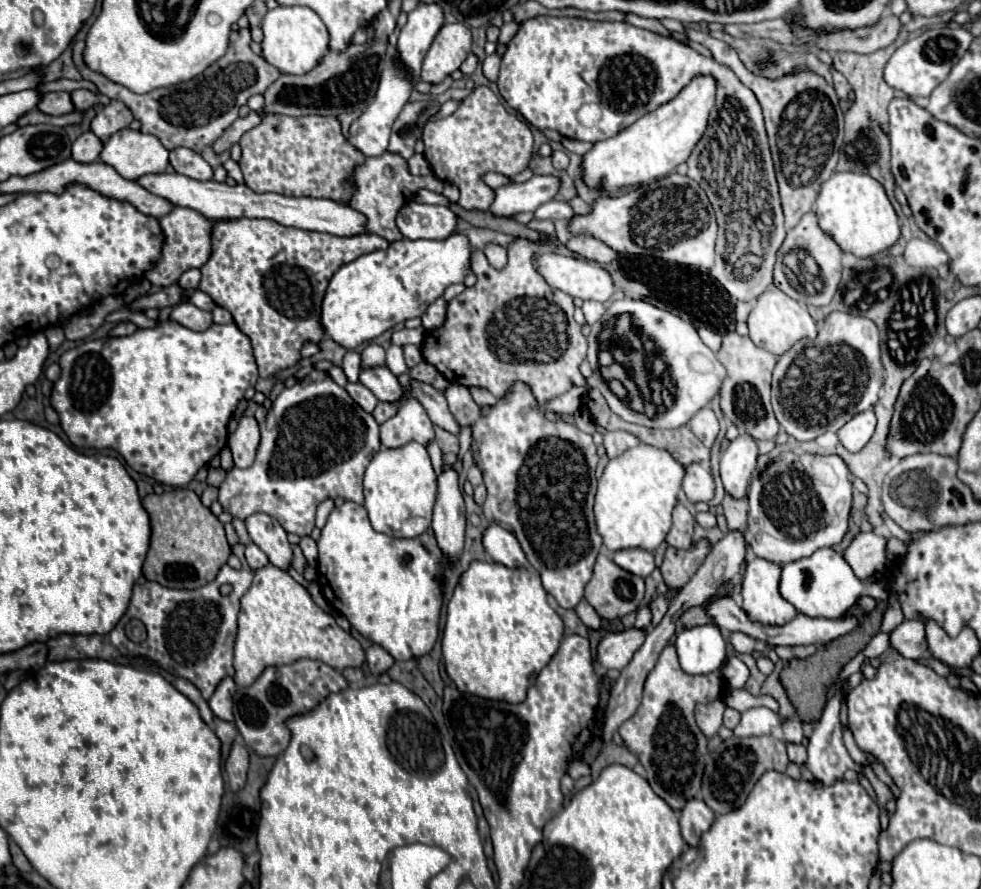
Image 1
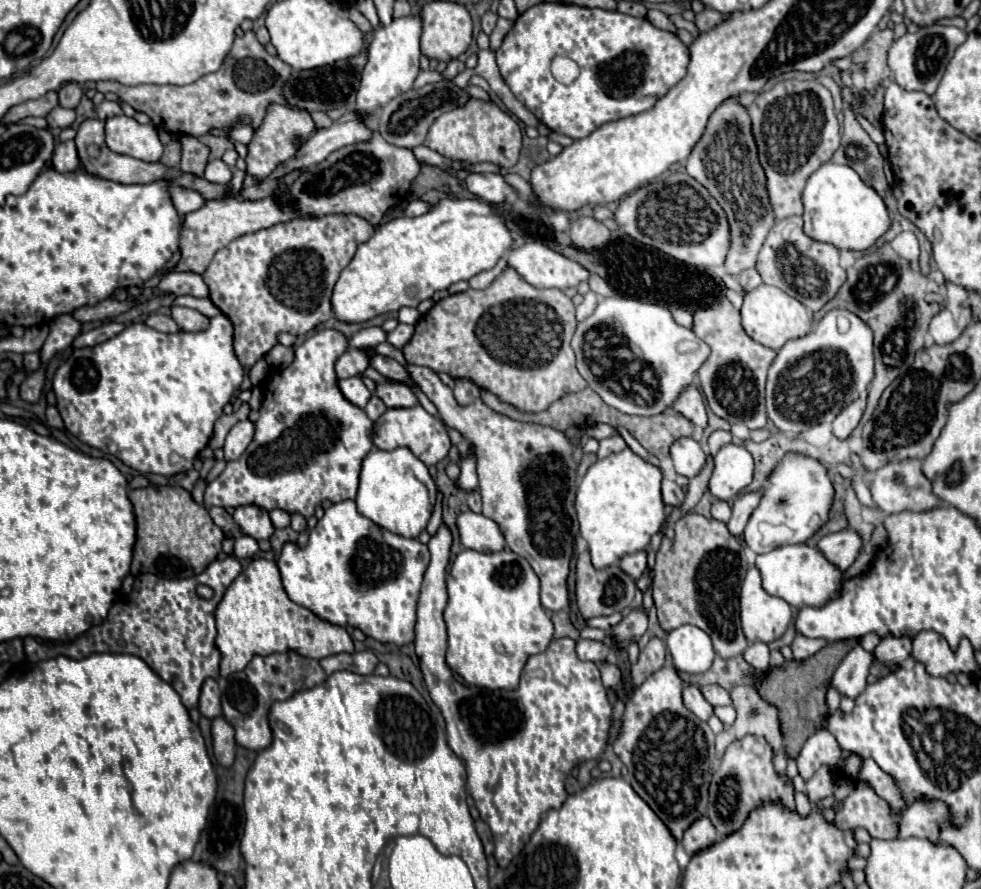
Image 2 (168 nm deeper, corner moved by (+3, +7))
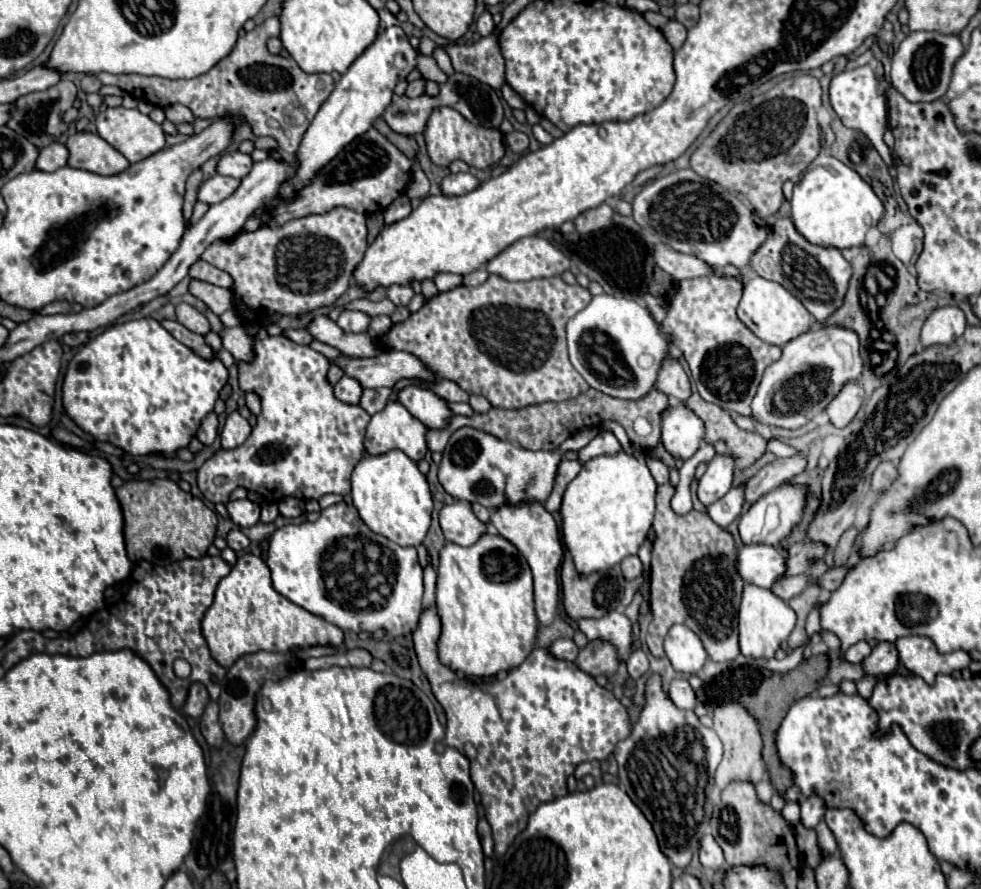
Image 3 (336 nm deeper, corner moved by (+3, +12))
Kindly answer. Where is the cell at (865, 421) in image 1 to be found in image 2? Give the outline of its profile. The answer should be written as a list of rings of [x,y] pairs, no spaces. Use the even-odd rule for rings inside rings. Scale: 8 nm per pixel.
[[[860,396],[858,400],[854,400],[852,404],[848,404],[846,408],[842,408],[842,412],[836,416],[834,420],[834,436],[844,440],[852,434],[852,430],[858,426],[858,422],[862,420],[862,414],[866,410],[866,396]]]

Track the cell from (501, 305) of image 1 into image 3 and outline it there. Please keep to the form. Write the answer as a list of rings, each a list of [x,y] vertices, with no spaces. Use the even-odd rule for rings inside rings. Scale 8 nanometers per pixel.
[[[490,275],[476,287],[454,287],[428,299],[416,313],[402,323],[394,323],[378,341],[390,351],[406,351],[418,357],[428,371],[458,383],[470,395],[486,397],[492,407],[522,409],[546,401],[566,401],[584,391],[588,383],[572,367],[566,349],[566,323],[590,303],[592,295],[580,285],[568,285],[556,279],[530,279],[528,283],[512,283],[498,275]]]

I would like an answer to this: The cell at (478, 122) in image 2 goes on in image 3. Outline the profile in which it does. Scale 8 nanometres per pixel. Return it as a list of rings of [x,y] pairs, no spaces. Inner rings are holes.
[[[440,107],[440,109],[432,111],[432,115],[426,123],[424,139],[426,139],[428,155],[430,155],[432,163],[438,167],[448,167],[452,161],[462,159],[470,167],[488,169],[492,165],[496,165],[504,155],[504,143],[502,143],[500,131],[484,129],[480,125],[472,125],[458,111],[450,109],[450,107]]]

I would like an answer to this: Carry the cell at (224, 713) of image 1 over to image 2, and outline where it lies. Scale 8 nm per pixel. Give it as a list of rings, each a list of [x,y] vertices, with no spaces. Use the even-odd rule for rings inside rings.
[[[206,680],[202,686],[202,708],[198,704],[198,710],[202,712],[202,716],[214,720],[216,716],[222,716],[222,708],[220,708],[220,686],[218,682]]]

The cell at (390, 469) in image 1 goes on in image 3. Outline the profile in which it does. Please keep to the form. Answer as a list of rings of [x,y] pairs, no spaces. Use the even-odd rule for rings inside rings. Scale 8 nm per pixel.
[[[398,449],[384,455],[362,457],[352,471],[352,503],[370,531],[384,535],[402,547],[418,547],[428,533],[432,495],[426,477],[418,471],[416,463]]]

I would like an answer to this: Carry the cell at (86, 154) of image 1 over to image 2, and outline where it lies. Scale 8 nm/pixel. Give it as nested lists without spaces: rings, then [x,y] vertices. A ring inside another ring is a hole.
[[[68,140],[68,142],[58,144],[52,160],[54,160],[54,170],[58,170],[58,172],[76,170],[80,166],[80,156],[78,156],[78,150],[76,150],[76,142]]]

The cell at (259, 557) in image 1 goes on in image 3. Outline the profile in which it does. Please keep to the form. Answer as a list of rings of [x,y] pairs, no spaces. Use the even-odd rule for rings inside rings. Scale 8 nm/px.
[[[240,529],[230,531],[230,533],[226,535],[226,543],[228,543],[228,547],[230,547],[230,549],[234,549],[236,553],[246,551],[246,549],[248,549],[248,545],[250,545],[248,537],[246,537],[246,535],[244,535]]]

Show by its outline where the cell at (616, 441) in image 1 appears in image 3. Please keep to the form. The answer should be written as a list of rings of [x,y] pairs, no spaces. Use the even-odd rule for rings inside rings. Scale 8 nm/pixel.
[[[602,431],[586,447],[582,447],[578,451],[578,461],[586,463],[588,459],[598,457],[598,455],[616,455],[616,453],[620,453],[620,449],[622,447],[620,447],[618,439],[610,431]]]

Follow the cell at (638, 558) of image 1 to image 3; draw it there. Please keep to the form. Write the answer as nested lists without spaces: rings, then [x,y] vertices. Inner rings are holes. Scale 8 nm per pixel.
[[[632,555],[632,557],[626,557],[622,561],[622,575],[630,581],[630,579],[636,579],[638,575],[642,575],[642,563],[638,559],[638,555]]]

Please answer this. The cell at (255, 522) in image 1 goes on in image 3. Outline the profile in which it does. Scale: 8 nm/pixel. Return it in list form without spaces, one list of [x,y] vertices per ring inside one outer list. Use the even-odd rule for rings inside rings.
[[[240,499],[240,501],[228,501],[226,503],[230,519],[238,527],[250,527],[260,521],[260,505],[252,503],[250,499]]]

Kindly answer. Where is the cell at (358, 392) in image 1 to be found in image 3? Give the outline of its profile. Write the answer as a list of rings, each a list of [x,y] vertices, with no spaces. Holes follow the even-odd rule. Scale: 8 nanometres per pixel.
[[[342,377],[336,385],[334,385],[334,395],[344,401],[344,403],[350,403],[350,405],[356,405],[360,401],[360,395],[362,395],[362,387],[360,383],[356,383],[356,379],[352,377]]]

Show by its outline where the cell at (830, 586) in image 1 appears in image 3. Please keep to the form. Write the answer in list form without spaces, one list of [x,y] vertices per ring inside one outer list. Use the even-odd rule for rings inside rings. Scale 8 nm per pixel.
[[[744,545],[736,549],[736,571],[746,583],[766,587],[784,575],[786,553],[774,545]]]

